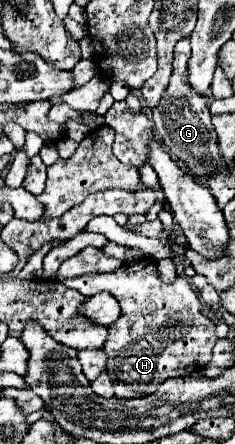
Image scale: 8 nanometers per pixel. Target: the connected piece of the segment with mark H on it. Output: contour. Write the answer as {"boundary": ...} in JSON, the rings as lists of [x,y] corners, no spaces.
{"boundary":[[[144,258],[140,262],[126,262],[108,274],[68,278],[64,284],[76,288],[86,297],[108,292],[122,308],[120,318],[108,326],[104,344],[104,352],[108,354],[106,372],[112,376],[118,398],[150,396],[164,380],[190,376],[194,370],[200,370],[210,362],[212,348],[218,340],[216,324],[206,316],[204,304],[186,276],[178,276],[176,282],[166,284],[158,276],[156,264]]]}

